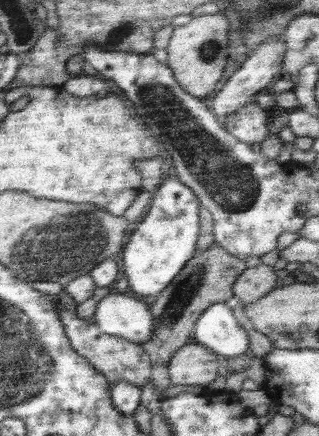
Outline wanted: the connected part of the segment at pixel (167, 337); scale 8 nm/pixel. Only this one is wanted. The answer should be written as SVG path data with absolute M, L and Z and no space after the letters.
M213 242L207 251L194 255L187 263L184 270L173 279L162 293L157 295L157 300L150 305L152 313L151 337L142 343L147 355L153 364L153 377L150 381L159 389L171 387L169 363L177 350L187 345L187 339L191 337L198 319L209 306L233 300L233 285L247 268L240 258L231 256L226 248L222 248L217 242Z

